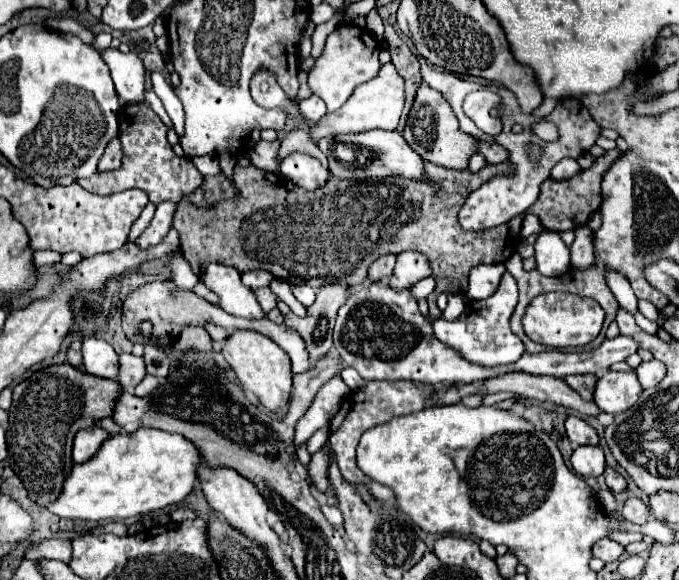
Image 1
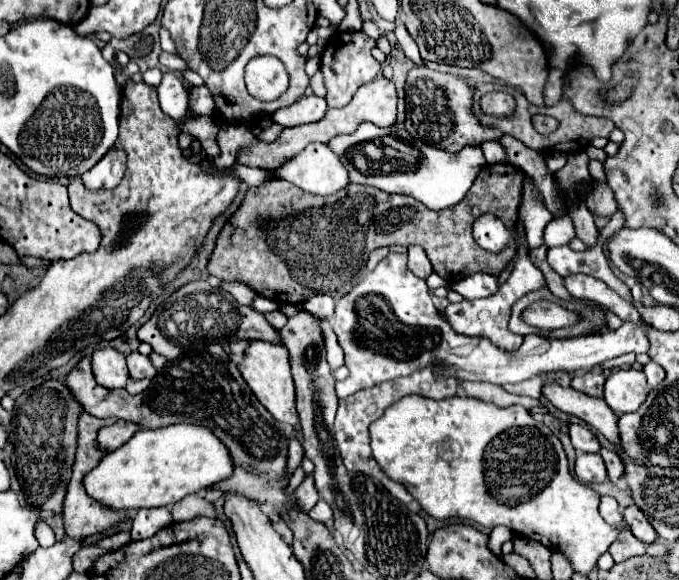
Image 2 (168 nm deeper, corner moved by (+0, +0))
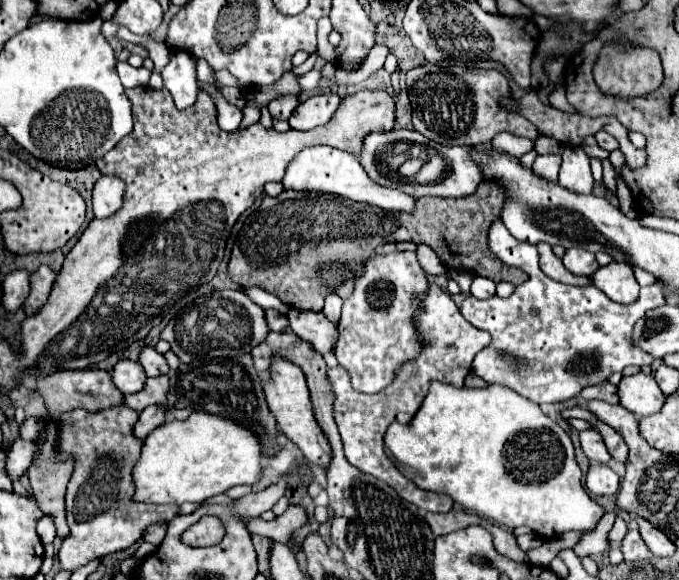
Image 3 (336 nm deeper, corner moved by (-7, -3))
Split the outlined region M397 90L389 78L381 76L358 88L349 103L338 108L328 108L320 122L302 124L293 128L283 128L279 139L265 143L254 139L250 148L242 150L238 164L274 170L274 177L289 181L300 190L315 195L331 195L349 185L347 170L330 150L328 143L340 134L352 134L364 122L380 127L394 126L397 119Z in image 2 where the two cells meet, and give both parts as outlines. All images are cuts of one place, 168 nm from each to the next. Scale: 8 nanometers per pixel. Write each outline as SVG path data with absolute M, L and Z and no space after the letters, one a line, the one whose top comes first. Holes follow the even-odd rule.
M381 76L371 82L367 82L358 88L349 103L338 108L328 108L325 117L320 122L302 124L293 128L283 128L279 139L275 142L265 143L254 139L250 148L242 150L237 161L238 164L262 168L264 170L276 170L284 161L302 152L311 143L328 144L335 136L340 134L352 134L357 127L364 122L376 124L380 127L394 126L397 119L397 90L395 84L389 78Z
M311 143L302 152L284 161L274 177L289 181L315 195L331 195L349 185L347 170L328 144Z

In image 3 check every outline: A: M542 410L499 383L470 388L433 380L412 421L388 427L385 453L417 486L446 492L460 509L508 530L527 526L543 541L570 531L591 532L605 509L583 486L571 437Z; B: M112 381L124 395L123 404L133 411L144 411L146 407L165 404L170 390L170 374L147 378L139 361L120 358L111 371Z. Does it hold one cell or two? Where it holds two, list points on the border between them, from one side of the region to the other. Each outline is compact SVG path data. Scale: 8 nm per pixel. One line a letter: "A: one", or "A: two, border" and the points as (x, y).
A: one
B: two, border (147, 378), (140, 390), (124, 395)

